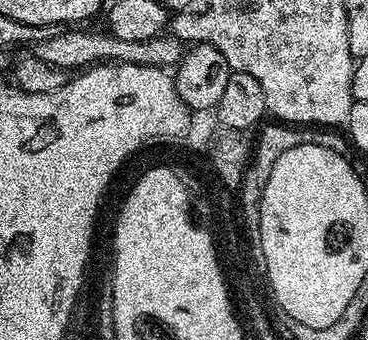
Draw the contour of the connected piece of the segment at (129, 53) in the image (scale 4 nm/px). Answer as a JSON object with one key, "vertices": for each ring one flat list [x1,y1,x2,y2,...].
{"vertices":[[62,29,48,41,35,43,32,53,40,61,44,61,53,67,59,67,67,73,78,73,83,69,89,69,95,65,109,63,131,63,132,65,144,65,145,67,160,67,163,69,177,68,184,54,182,40,174,35,163,33,152,37,148,41,120,41,120,37,103,31,78,31,82,29]]}

